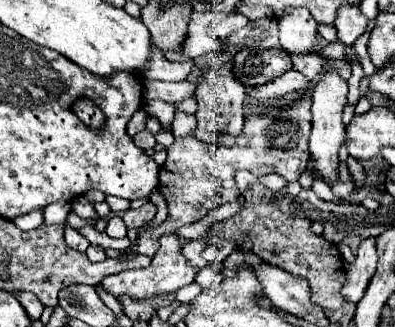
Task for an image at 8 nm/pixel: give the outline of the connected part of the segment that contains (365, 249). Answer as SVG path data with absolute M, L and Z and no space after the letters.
M366 238L361 242L361 248L357 250L357 258L353 264L347 264L347 280L341 288L341 294L345 300L351 300L357 304L365 290L369 280L376 272L378 255L375 248L376 238Z

